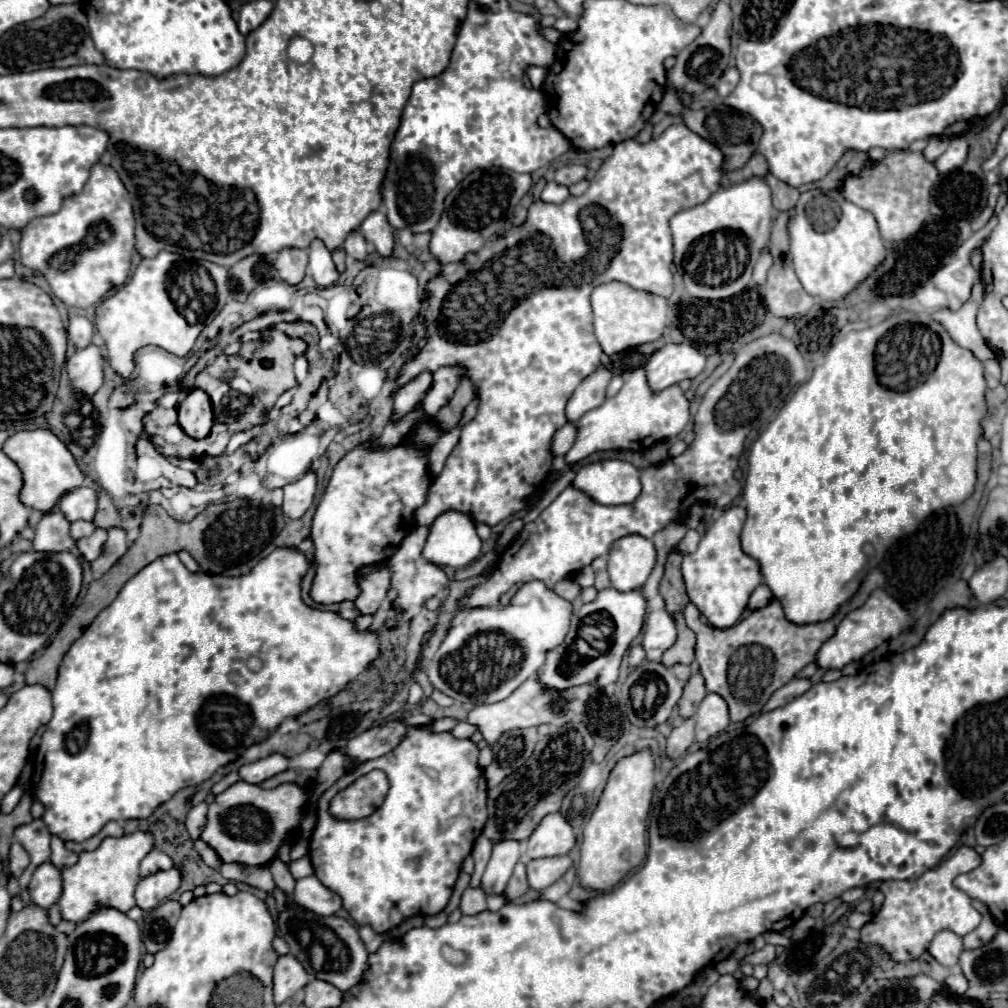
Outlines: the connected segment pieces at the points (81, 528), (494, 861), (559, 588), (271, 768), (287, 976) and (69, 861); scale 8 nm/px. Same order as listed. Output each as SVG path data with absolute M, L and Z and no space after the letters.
M77 520L77 522L71 524L71 538L73 538L73 540L81 540L81 538L85 538L85 536L91 536L93 530L95 530L93 522Z
M505 840L493 846L491 860L481 880L481 890L485 894L503 894L509 876L513 872L513 866L519 860L519 854L521 854L521 844L517 844L515 840Z
M567 576L563 582L559 582L555 588L553 588L561 598L565 598L565 600L569 600L569 602L573 602L577 596L579 596L579 592L581 592L581 586L577 584L577 580L573 578L573 576Z
M271 754L267 758L261 758L257 762L245 764L239 768L239 776L241 780L249 782L249 784L261 784L263 780L287 770L291 766L291 758L285 754Z
M281 956L275 964L275 976L273 976L273 994L275 1004L283 1004L285 1000L293 998L297 990L301 990L307 984L307 972L301 968L301 964L293 956Z
M57 836L51 838L51 862L57 866L57 868L67 868L67 866L73 866L75 862L79 860L79 856L71 850L65 848L65 842Z

